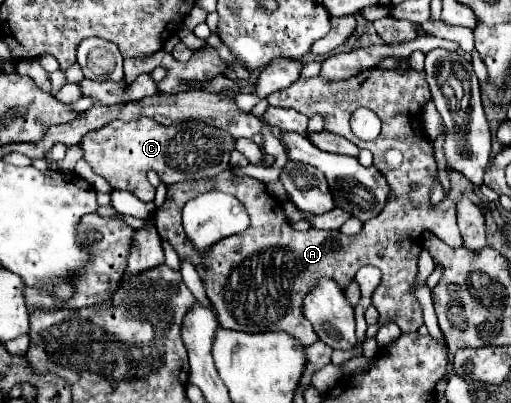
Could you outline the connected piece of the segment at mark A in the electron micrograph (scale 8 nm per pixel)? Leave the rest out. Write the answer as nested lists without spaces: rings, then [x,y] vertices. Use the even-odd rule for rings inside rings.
[[[372,68],[337,84],[329,84],[329,80],[325,80],[323,76],[299,78],[295,84],[291,84],[291,88],[275,92],[267,98],[271,106],[291,108],[305,114],[307,118],[315,114],[323,116],[323,130],[345,136],[359,148],[367,148],[373,154],[373,166],[381,170],[381,174],[387,178],[391,198],[395,200],[389,200],[379,216],[367,220],[357,236],[345,236],[339,230],[327,232],[317,228],[297,232],[291,222],[287,222],[281,200],[273,198],[273,194],[263,182],[249,176],[237,178],[231,174],[231,170],[221,172],[213,180],[189,180],[167,188],[167,200],[155,218],[157,230],[165,240],[169,240],[173,248],[181,250],[179,246],[187,246],[187,252],[181,254],[187,254],[183,258],[191,260],[199,276],[205,280],[203,284],[207,290],[207,298],[211,300],[219,324],[223,328],[241,332],[285,330],[297,340],[301,340],[303,346],[311,346],[319,338],[309,320],[305,320],[301,314],[303,296],[307,294],[307,290],[323,276],[337,280],[345,288],[355,278],[355,272],[361,266],[371,264],[377,266],[383,274],[381,284],[373,292],[373,306],[379,312],[377,326],[395,322],[401,332],[417,332],[417,328],[423,324],[423,310],[413,294],[413,284],[419,274],[415,272],[415,268],[417,254],[421,250],[421,232],[429,230],[445,244],[457,248],[463,244],[455,220],[455,202],[459,194],[465,192],[479,208],[487,208],[485,204],[481,204],[481,200],[477,200],[473,184],[465,180],[465,176],[459,176],[459,182],[453,182],[453,190],[447,200],[443,200],[435,208],[429,204],[429,194],[433,190],[437,174],[433,146],[427,140],[421,122],[421,108],[429,100],[431,92],[425,82],[425,74]],[[361,106],[371,108],[383,122],[381,134],[371,142],[359,140],[349,128],[349,116]],[[209,190],[221,190],[237,196],[245,204],[251,216],[251,224],[243,234],[229,236],[227,240],[221,240],[211,246],[205,260],[209,270],[203,270],[203,266],[199,266],[195,250],[191,248],[191,242],[185,238],[181,224],[181,208],[185,206],[185,202],[189,202],[189,198],[195,198]]]

